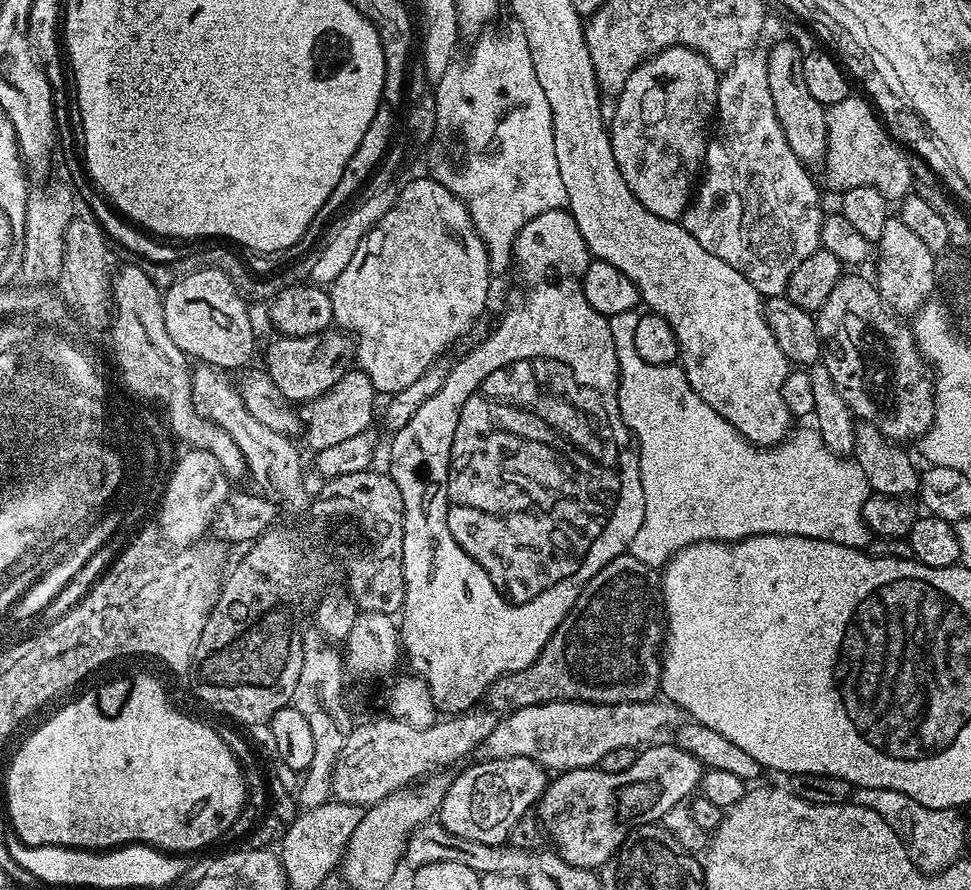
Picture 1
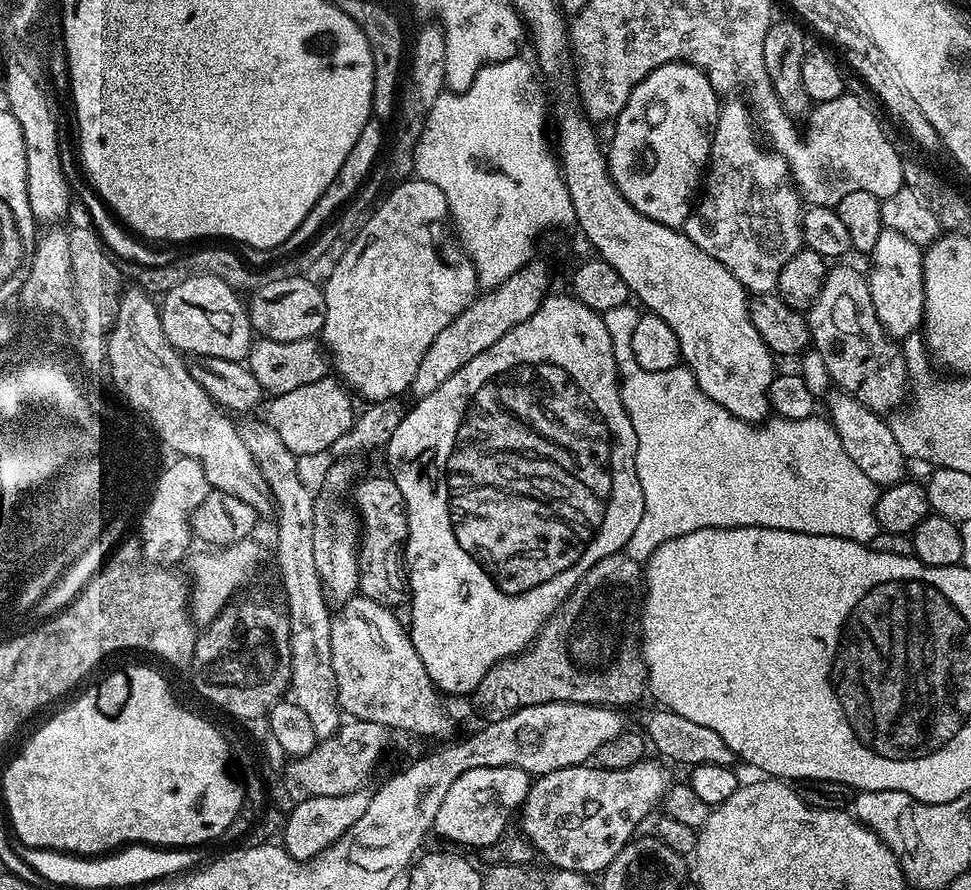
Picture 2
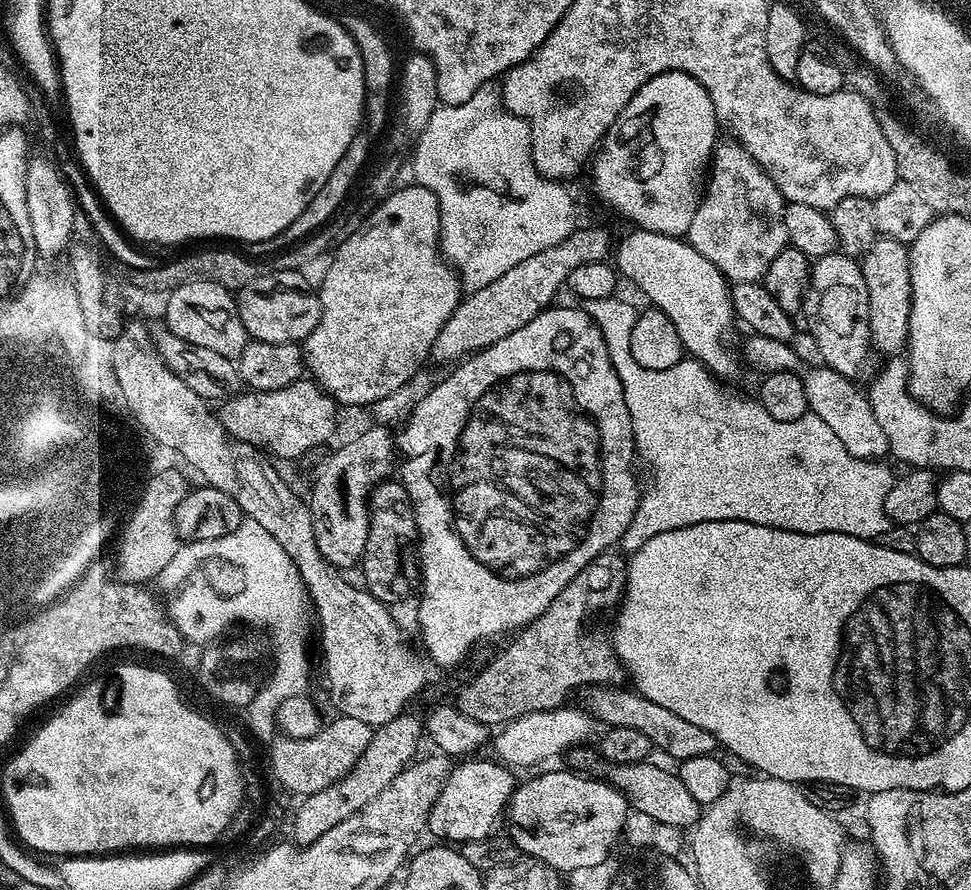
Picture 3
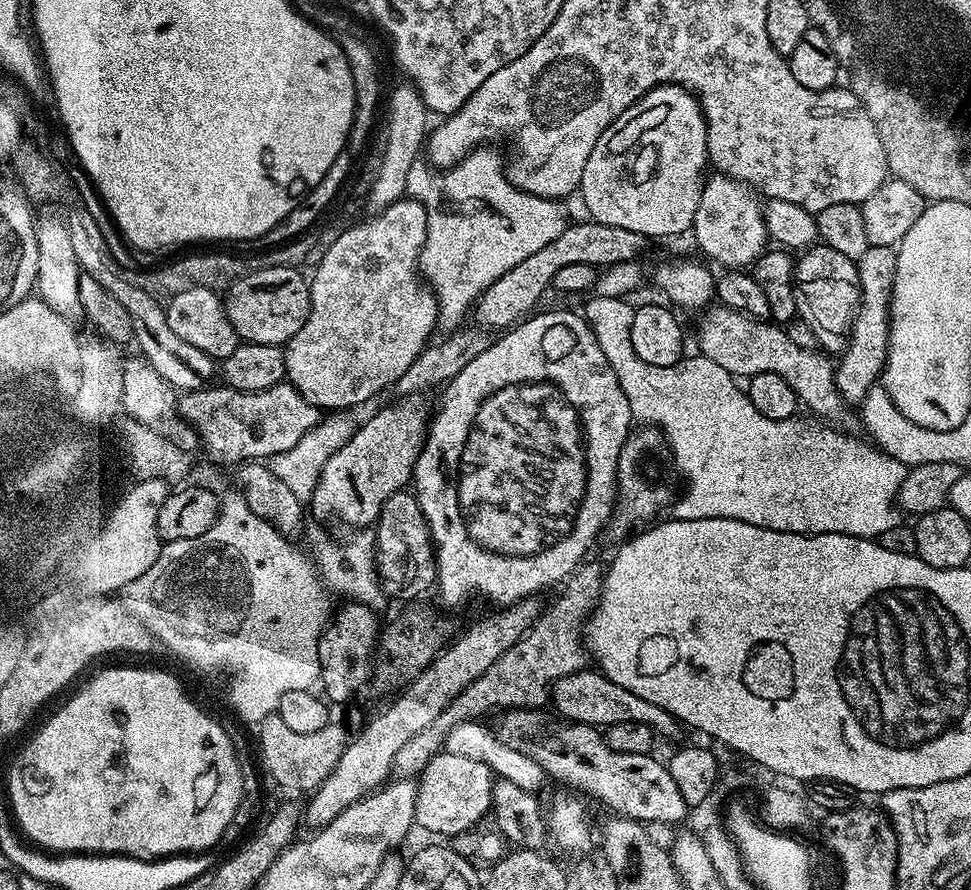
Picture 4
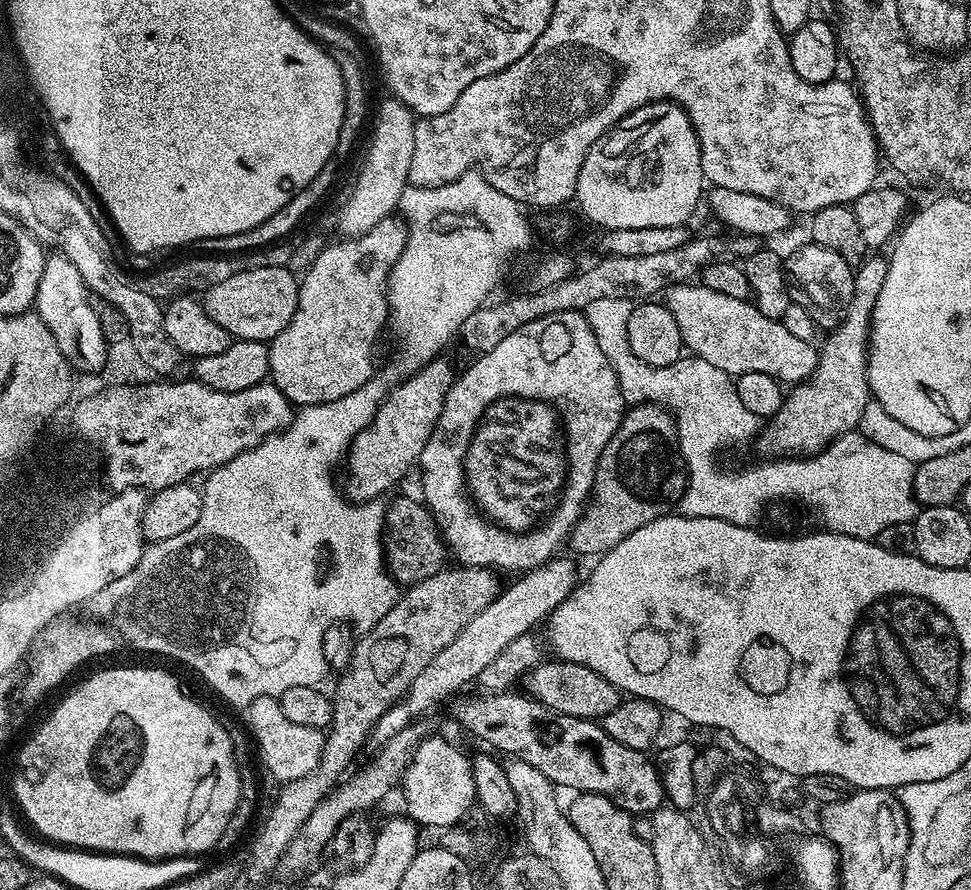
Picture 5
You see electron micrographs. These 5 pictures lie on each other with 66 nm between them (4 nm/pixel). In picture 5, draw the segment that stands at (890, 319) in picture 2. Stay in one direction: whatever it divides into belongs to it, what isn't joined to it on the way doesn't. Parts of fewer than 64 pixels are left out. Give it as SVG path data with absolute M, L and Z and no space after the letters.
M869 254L860 261L852 278L852 294L843 305L844 317L837 322L828 341L819 345L818 367L785 395L778 414L771 416L759 433L765 457L813 456L859 425L862 410L870 403L867 343L872 331L874 302L878 302L887 269L887 259L880 254Z

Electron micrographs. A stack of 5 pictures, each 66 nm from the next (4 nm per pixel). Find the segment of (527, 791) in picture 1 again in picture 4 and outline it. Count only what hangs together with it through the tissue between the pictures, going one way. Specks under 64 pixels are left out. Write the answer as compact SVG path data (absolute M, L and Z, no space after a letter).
M443 750L437 752L418 777L415 827L433 832L436 838L473 831L479 825L476 823L489 815L493 783L490 766L482 766L482 762L474 762L474 758L462 758Z

